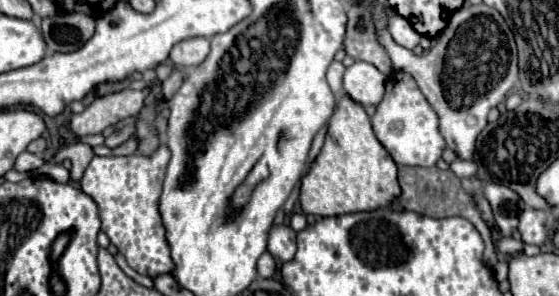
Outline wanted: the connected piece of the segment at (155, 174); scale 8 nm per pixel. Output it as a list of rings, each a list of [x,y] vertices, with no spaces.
[[[165,141],[151,155],[93,157],[79,181],[81,189],[99,205],[101,229],[107,233],[111,243],[135,271],[153,279],[165,273],[173,275],[175,271],[165,239],[165,227],[159,217],[159,195],[169,157],[171,151],[167,149]]]

